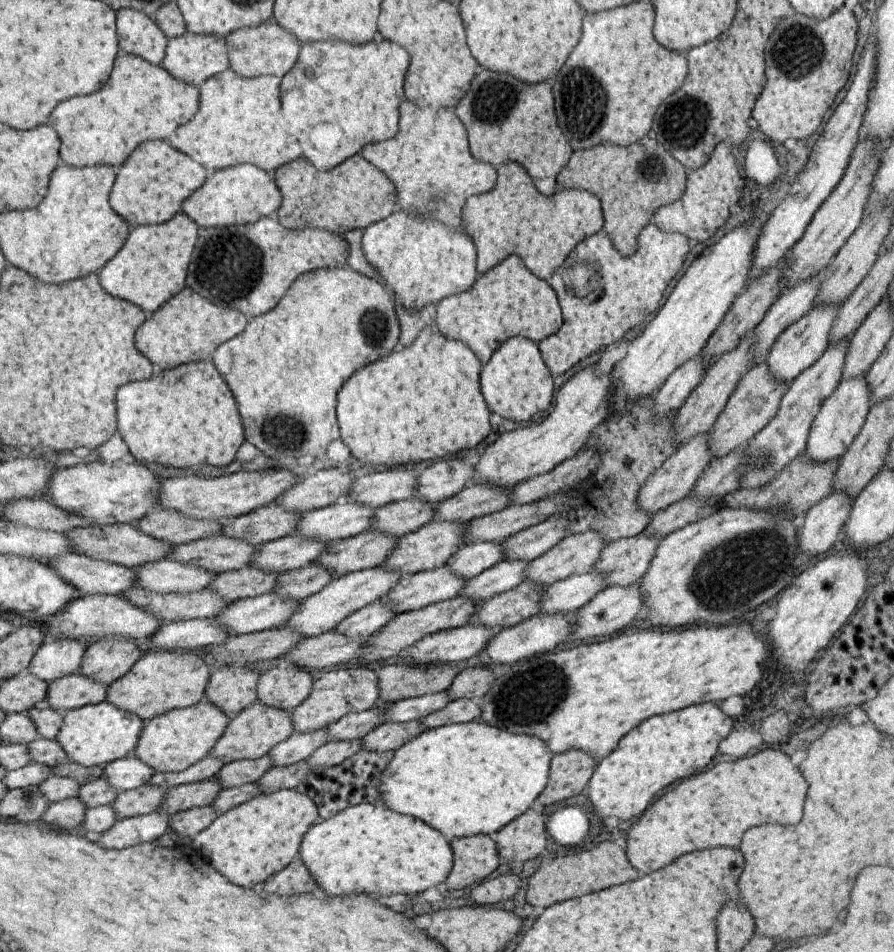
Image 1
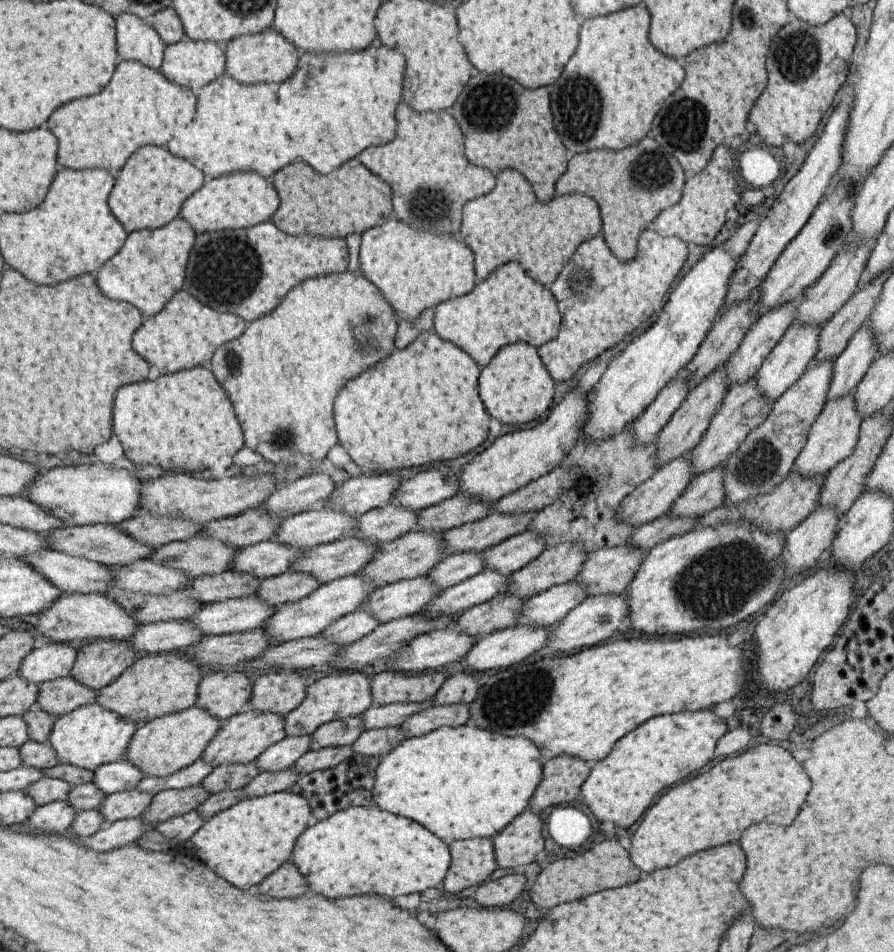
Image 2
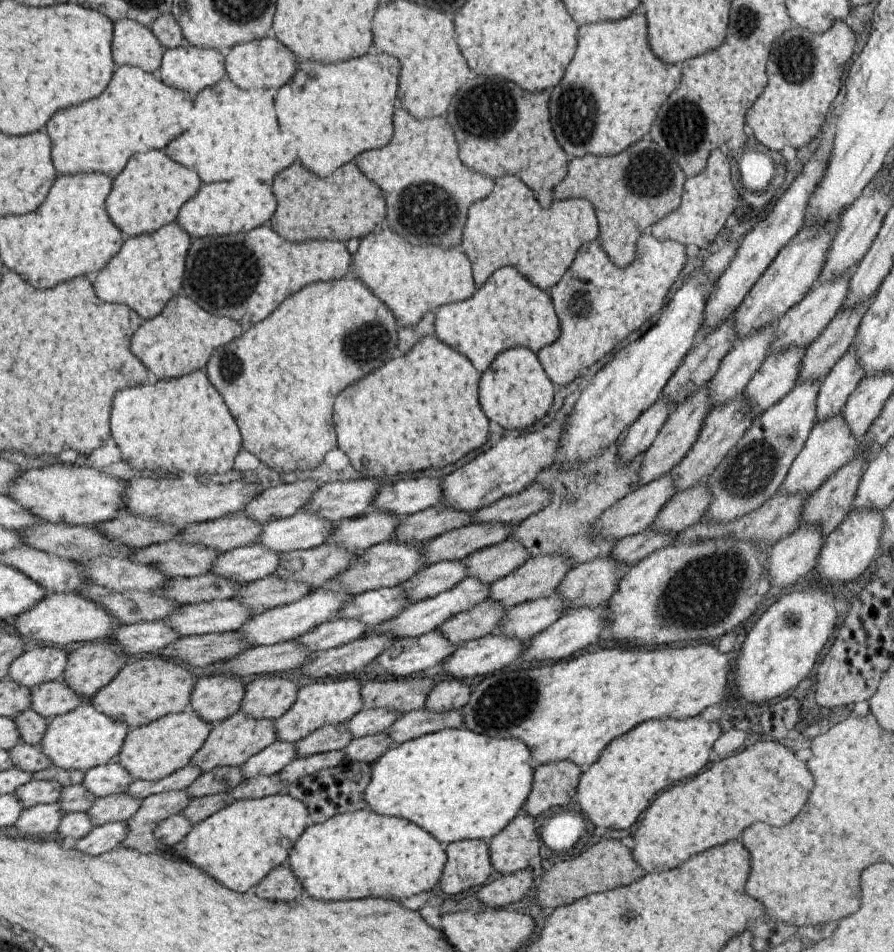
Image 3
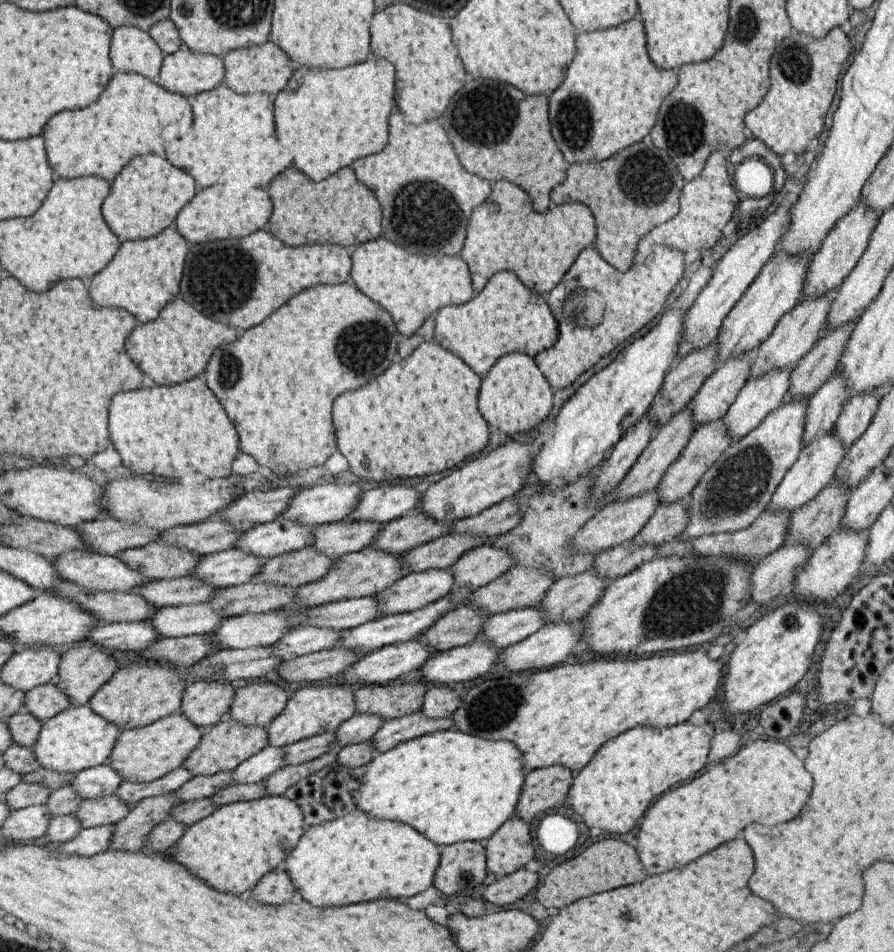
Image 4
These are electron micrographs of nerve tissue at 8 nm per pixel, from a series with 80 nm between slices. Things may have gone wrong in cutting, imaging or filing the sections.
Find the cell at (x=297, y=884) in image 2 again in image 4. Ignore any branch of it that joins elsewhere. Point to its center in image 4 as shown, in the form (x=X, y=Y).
(x=276, y=888)

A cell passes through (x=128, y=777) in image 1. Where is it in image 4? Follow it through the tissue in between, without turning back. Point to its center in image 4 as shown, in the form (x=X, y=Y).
(x=97, y=782)

